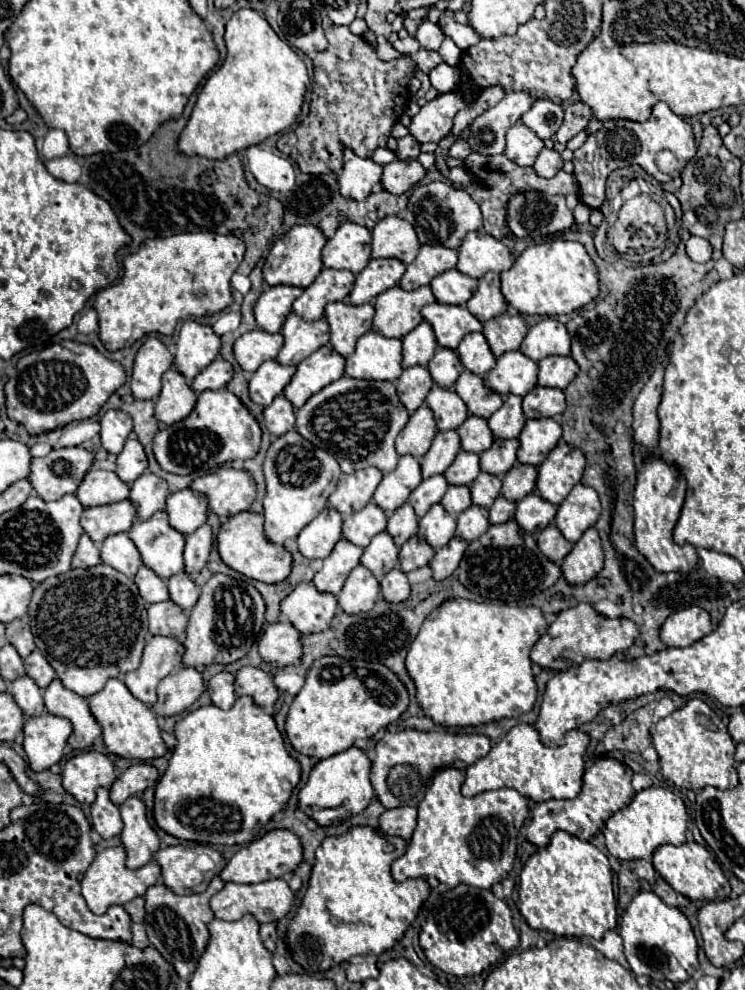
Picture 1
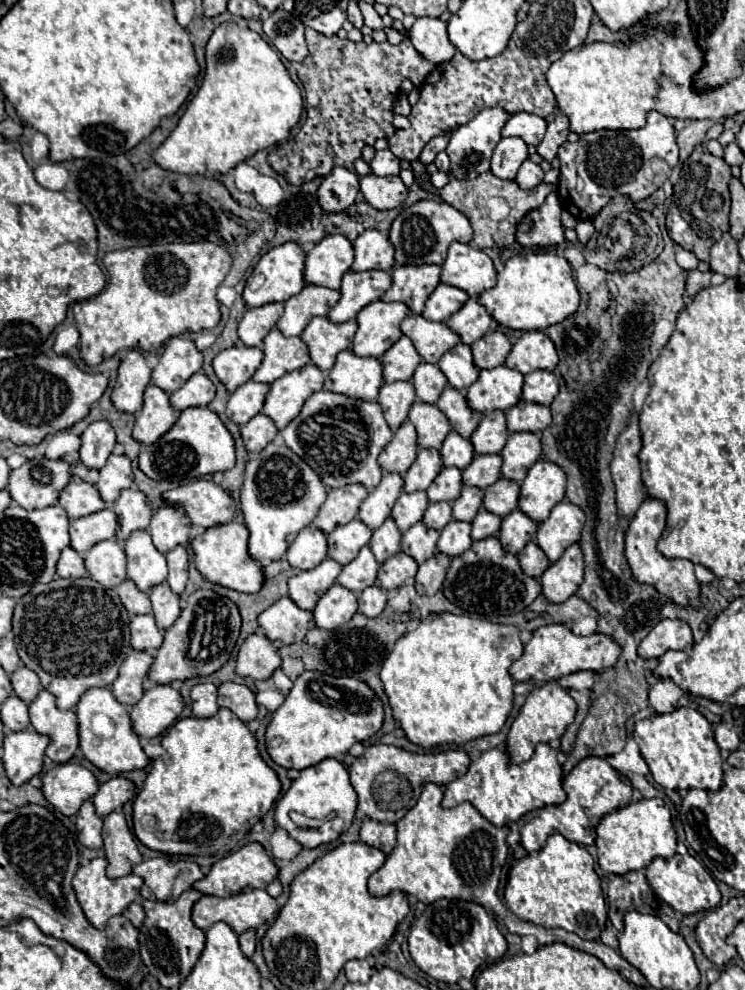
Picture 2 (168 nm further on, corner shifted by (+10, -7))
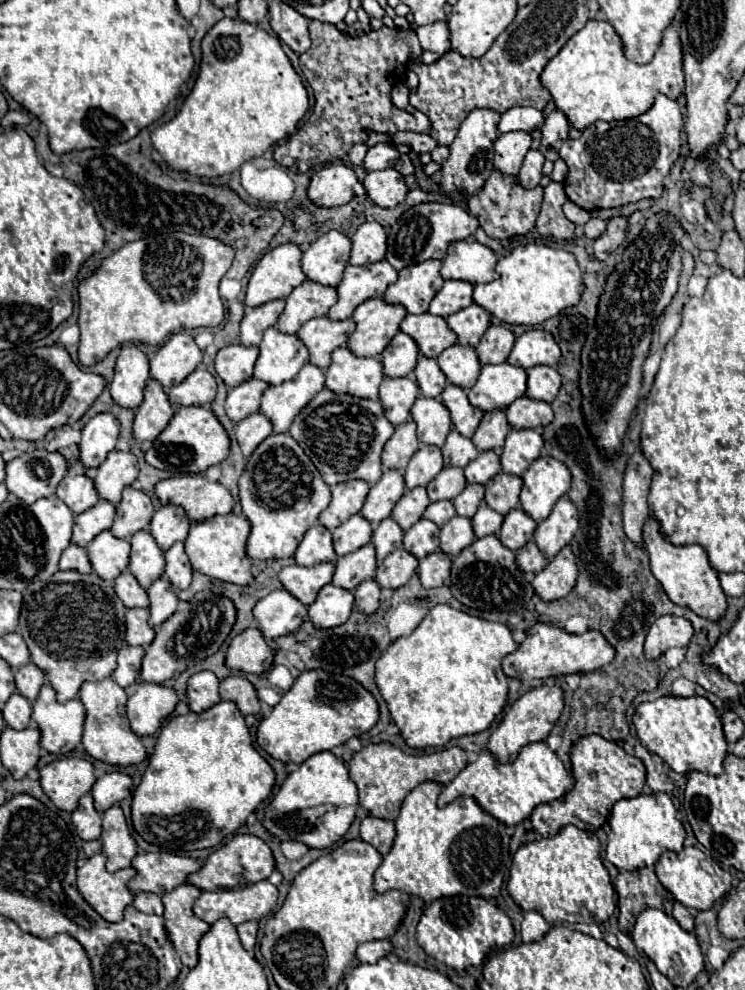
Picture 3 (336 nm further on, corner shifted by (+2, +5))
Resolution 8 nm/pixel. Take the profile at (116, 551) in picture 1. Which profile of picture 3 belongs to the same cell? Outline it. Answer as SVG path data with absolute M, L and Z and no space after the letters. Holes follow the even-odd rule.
M111 531L99 533L87 545L87 553L89 553L89 559L91 559L93 571L103 581L113 581L127 569L129 551L131 551L129 541L113 537Z

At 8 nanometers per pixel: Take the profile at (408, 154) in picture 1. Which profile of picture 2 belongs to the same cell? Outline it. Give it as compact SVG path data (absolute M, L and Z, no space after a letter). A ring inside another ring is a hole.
M385 149L385 151L377 151L369 165L375 175L385 177L385 175L399 175L399 171L401 171L399 163L401 161L397 161L397 157L393 157L393 153L389 149Z

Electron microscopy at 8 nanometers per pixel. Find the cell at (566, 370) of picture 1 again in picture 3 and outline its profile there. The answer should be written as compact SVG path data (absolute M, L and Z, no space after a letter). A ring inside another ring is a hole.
M539 365L527 369L527 397L551 403L561 387L561 375L555 367Z

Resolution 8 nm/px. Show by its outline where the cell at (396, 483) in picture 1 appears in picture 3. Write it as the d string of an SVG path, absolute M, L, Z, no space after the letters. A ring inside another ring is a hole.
M385 469L383 477L369 489L369 495L365 499L365 505L361 509L361 515L377 525L379 521L387 519L395 507L395 503L405 493L405 481L403 475L395 469Z

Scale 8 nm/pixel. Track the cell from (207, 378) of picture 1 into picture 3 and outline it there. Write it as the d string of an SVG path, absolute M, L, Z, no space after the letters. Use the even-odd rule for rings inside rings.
M201 365L185 381L171 387L167 395L169 395L169 403L175 407L179 405L207 407L215 399L215 393L217 393L215 377Z

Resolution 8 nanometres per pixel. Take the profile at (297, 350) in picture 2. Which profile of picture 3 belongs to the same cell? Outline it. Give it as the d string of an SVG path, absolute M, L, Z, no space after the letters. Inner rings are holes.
M271 327L259 343L253 377L267 385L281 385L299 373L299 369L307 363L307 357L307 347L295 335L285 335Z

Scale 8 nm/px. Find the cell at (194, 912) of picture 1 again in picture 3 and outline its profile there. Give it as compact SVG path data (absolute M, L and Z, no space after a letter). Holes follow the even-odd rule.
M187 883L163 895L163 905L165 905L163 917L165 917L169 939L175 945L175 951L179 953L183 965L187 965L189 969L197 965L199 939L209 931L209 925L197 919L191 911L193 901L199 895L201 891Z

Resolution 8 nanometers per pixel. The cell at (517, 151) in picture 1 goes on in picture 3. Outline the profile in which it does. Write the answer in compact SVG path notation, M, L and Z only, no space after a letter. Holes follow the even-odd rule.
M513 131L513 133L501 133L495 141L495 157L493 165L503 175L517 175L523 163L525 153L531 147L531 135Z

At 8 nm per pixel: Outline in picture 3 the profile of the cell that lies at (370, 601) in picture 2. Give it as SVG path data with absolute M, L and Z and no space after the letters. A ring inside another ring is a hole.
M367 579L353 591L353 595L355 595L355 609L357 611L373 613L379 607L381 587L373 579Z

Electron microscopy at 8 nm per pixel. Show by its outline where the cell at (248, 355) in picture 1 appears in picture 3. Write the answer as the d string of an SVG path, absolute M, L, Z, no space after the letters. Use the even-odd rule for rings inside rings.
M241 343L227 345L215 357L215 371L223 383L233 389L253 375L257 355L259 351L253 347L245 347Z

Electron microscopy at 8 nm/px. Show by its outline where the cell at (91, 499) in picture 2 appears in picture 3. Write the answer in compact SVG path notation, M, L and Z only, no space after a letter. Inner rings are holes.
M67 475L59 485L55 495L65 501L65 505L75 513L83 513L99 503L99 495L95 491L95 485L85 475Z

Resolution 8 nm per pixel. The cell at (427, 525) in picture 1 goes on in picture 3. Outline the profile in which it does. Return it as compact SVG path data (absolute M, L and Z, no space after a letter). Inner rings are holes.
M427 519L417 521L411 529L405 531L403 547L417 559L423 559L429 553L439 551L439 527Z

